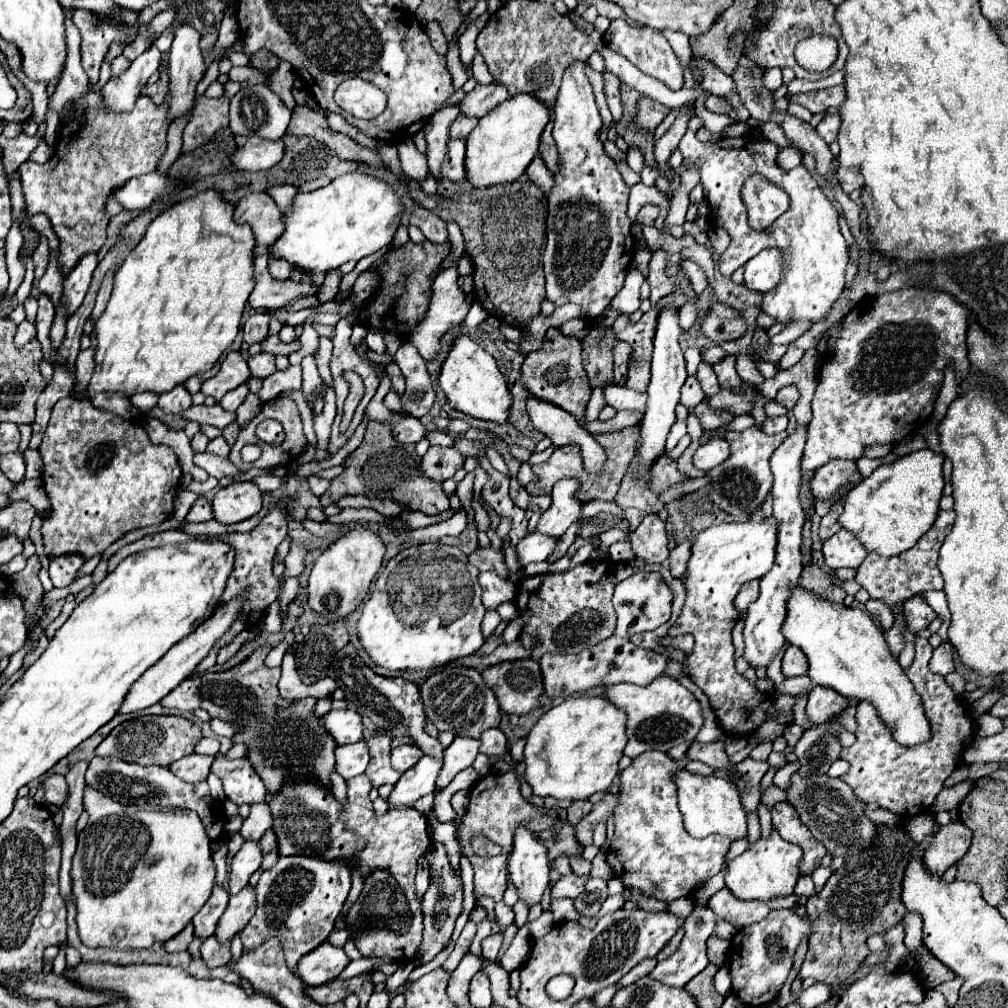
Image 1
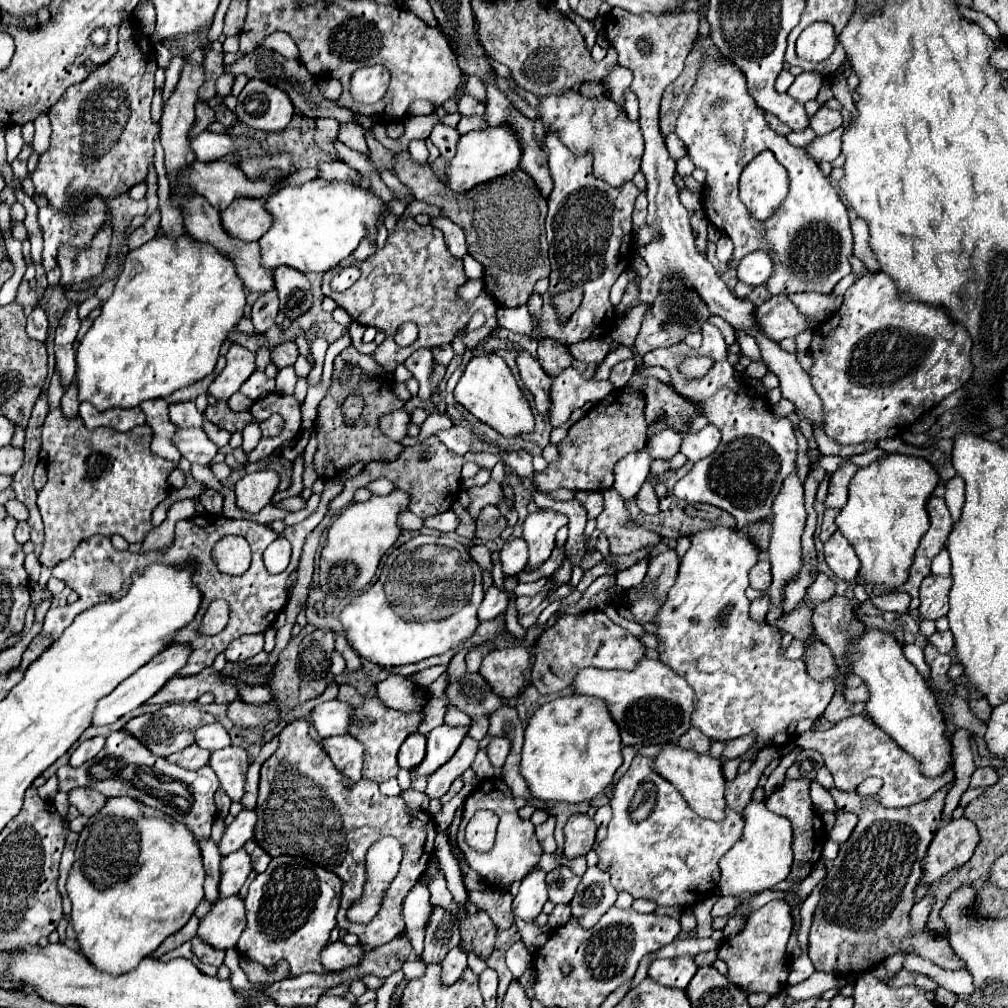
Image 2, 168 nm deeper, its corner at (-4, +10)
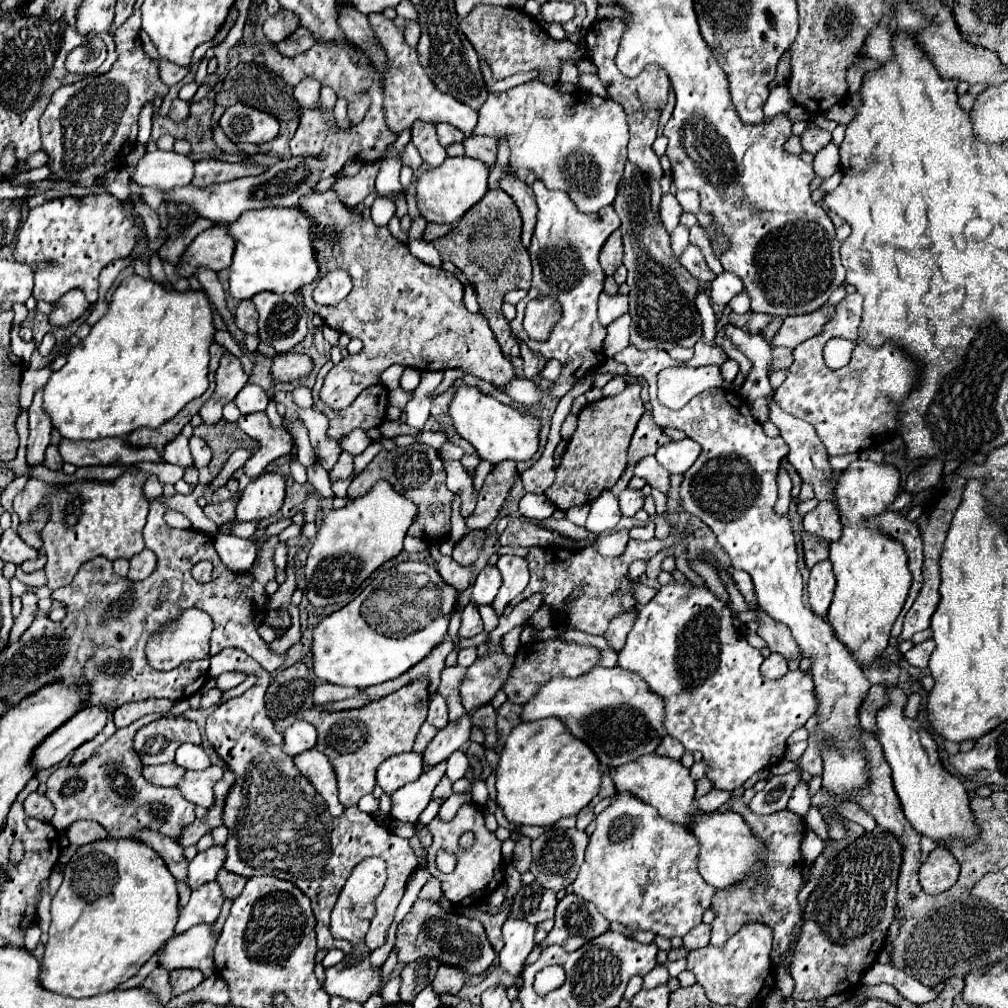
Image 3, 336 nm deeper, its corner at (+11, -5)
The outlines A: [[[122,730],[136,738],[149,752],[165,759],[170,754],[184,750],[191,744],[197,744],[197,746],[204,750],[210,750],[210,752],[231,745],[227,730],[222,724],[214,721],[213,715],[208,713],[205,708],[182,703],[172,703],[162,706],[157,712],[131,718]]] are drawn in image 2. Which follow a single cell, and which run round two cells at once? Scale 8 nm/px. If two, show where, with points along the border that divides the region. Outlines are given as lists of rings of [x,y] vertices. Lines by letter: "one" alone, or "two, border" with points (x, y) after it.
A: two, border (214, 722), (207, 722), (194, 732), (194, 743)

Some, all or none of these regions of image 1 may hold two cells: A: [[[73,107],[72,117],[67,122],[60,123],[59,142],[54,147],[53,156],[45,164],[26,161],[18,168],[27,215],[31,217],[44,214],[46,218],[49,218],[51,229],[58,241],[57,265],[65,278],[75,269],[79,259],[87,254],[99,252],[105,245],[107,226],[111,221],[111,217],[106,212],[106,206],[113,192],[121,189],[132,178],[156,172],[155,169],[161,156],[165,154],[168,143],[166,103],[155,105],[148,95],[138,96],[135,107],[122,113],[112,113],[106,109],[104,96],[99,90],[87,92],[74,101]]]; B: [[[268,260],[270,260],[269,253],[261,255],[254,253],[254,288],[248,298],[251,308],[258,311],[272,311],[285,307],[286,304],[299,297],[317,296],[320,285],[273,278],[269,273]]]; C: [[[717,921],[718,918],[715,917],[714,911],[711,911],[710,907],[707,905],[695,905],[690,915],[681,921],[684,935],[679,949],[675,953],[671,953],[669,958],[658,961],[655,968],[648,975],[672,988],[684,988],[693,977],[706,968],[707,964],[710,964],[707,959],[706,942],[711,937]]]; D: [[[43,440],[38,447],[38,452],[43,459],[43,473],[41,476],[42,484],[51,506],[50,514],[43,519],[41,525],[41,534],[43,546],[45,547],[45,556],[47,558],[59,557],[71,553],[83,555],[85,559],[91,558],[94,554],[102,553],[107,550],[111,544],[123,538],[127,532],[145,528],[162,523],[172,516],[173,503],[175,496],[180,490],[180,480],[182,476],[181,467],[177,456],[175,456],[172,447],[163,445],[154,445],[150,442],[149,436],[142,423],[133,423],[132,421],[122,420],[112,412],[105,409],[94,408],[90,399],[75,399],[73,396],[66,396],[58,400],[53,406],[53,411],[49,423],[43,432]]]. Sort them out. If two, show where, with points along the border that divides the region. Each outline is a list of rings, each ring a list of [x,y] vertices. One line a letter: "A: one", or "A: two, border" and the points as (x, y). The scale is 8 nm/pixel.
A: one
B: one
C: one
D: one

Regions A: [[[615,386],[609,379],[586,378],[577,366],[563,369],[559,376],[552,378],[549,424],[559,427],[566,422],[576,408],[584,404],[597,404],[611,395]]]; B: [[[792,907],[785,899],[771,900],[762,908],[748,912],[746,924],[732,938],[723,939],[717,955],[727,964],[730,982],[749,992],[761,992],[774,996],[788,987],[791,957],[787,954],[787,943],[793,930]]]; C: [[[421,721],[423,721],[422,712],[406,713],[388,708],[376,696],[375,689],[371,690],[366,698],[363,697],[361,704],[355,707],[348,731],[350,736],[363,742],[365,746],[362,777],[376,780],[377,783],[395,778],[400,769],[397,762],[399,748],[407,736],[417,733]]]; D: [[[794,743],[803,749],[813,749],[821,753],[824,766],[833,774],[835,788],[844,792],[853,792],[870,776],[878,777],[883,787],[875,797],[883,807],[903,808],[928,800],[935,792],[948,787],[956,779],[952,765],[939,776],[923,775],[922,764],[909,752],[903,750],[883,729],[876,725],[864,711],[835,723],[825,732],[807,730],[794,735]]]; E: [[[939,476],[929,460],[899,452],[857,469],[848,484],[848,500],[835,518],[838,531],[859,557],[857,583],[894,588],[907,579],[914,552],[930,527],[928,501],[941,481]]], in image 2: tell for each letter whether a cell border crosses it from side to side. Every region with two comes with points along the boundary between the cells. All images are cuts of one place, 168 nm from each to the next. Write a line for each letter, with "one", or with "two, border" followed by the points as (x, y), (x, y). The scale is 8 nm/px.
A: one
B: one
C: one
D: one
E: one

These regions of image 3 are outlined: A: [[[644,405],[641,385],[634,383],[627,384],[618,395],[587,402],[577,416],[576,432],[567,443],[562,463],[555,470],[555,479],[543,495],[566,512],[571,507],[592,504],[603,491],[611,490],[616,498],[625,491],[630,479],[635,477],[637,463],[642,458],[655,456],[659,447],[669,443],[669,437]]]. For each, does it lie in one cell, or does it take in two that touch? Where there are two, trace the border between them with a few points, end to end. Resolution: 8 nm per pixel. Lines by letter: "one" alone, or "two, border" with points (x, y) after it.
A: two, border (646, 410), (635, 426), (628, 445), (625, 468), (611, 489)

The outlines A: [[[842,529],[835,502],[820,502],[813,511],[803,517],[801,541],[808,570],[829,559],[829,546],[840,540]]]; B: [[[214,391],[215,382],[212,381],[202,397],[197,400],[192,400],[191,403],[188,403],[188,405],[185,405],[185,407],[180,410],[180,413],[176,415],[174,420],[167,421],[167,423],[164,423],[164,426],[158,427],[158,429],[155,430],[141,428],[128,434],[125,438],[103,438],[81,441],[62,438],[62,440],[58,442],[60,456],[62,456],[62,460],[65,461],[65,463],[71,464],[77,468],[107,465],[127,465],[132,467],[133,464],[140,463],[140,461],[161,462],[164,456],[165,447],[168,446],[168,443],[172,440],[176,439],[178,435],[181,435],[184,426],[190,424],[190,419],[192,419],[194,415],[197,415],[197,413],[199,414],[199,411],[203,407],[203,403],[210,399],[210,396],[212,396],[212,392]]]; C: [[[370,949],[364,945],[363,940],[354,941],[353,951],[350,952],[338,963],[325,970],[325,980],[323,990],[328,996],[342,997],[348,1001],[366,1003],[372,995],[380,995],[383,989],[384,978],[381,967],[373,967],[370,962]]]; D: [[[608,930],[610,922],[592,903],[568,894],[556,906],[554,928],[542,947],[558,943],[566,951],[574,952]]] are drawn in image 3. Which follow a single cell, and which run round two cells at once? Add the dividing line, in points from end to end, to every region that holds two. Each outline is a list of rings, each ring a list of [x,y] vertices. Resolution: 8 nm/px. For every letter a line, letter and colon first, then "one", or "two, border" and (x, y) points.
A: two, border (803, 532), (808, 532), (828, 546)
B: two, border (123, 438), (122, 440), (130, 448), (152, 448), (161, 459)
C: one
D: one

